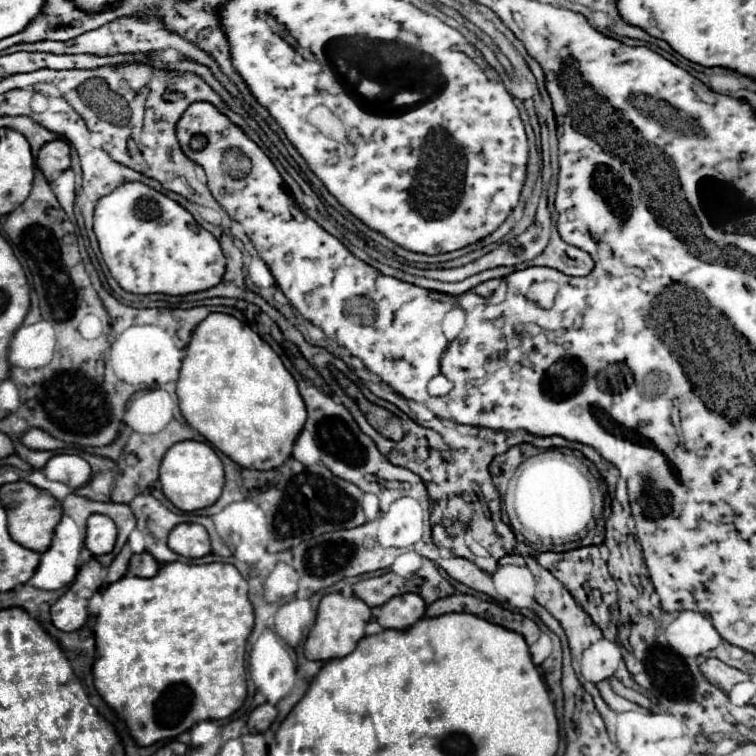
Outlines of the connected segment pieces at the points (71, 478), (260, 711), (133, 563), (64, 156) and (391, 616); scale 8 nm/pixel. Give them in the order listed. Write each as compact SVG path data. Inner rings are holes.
M56 454L44 466L44 474L48 476L48 480L64 482L72 490L76 490L76 488L82 488L82 486L86 486L90 482L92 468L82 456Z
M266 702L266 704L262 704L262 706L252 710L252 714L248 718L248 730L252 734L266 732L274 720L276 720L276 708Z
M142 552L142 554L134 554L130 558L128 574L138 576L138 578L152 578L158 572L158 568L160 568L158 562L148 552Z
M52 140L46 142L36 158L38 168L46 176L48 182L58 178L66 168L70 168L70 148L64 140Z
M402 594L390 598L378 610L378 624L386 630L408 630L424 616L426 602L418 594Z

